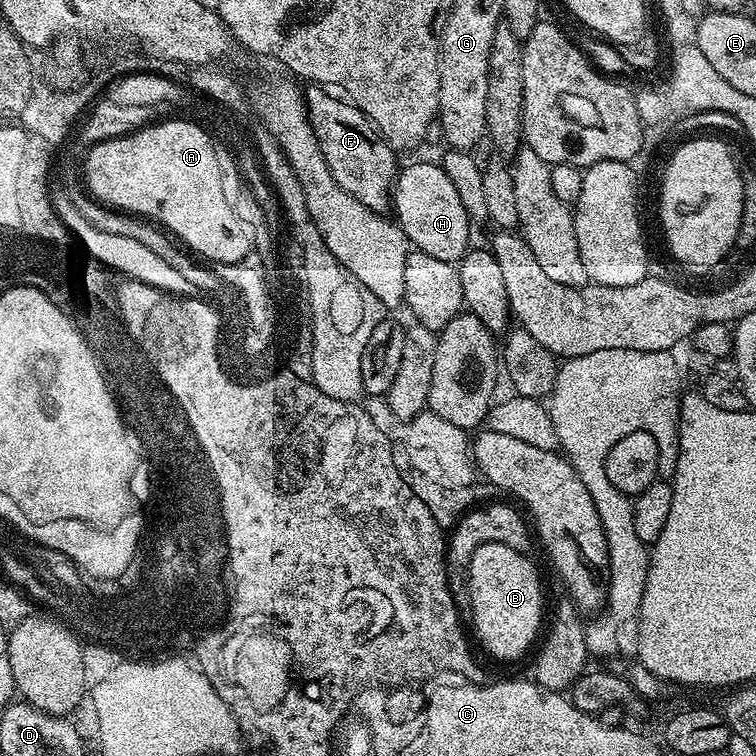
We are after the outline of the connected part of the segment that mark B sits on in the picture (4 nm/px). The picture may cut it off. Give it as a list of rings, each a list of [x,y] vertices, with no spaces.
[[[490,542],[478,546],[474,558],[470,558],[470,623],[476,627],[481,646],[496,660],[516,660],[526,655],[544,620],[544,588],[540,585],[540,572],[532,565],[530,557],[510,546]]]

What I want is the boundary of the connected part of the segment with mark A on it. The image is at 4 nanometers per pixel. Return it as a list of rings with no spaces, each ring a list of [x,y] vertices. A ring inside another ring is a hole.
[[[175,118],[175,120],[166,121],[165,124],[154,123],[150,132],[144,132],[138,137],[129,134],[110,140],[101,140],[99,144],[91,145],[87,149],[88,157],[84,160],[84,180],[88,183],[87,191],[99,203],[125,214],[147,218],[163,226],[185,249],[211,262],[212,214],[229,212],[229,210],[226,210],[227,204],[221,196],[220,177],[217,176],[216,158],[213,156],[212,145],[205,139],[204,132],[199,132],[191,124],[190,120]]]

